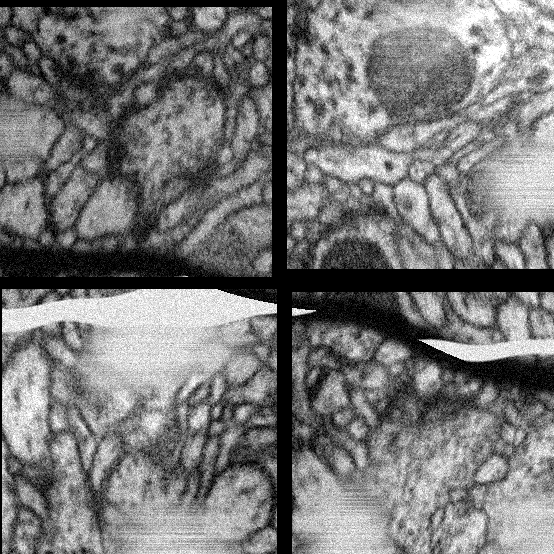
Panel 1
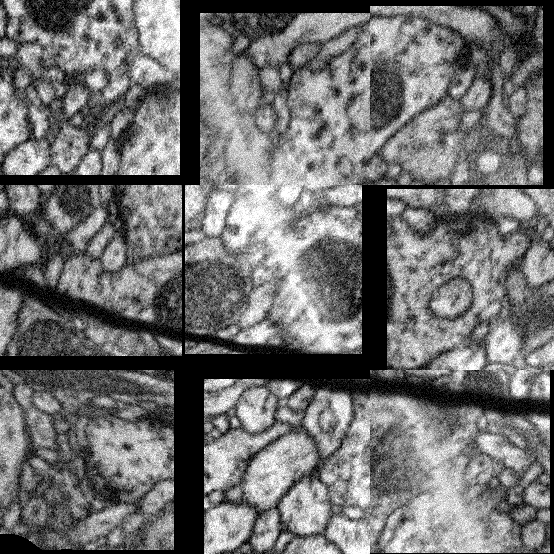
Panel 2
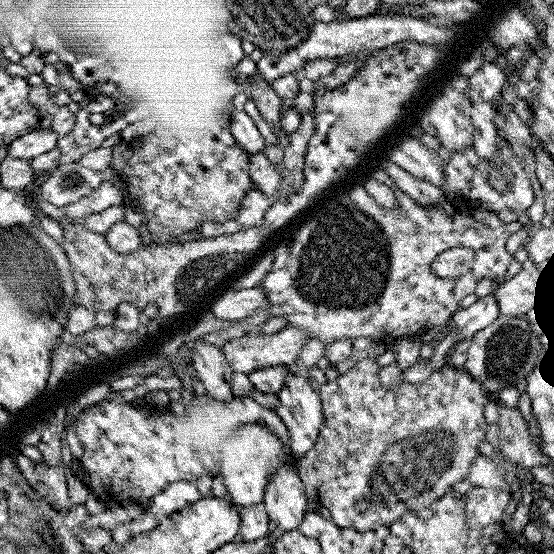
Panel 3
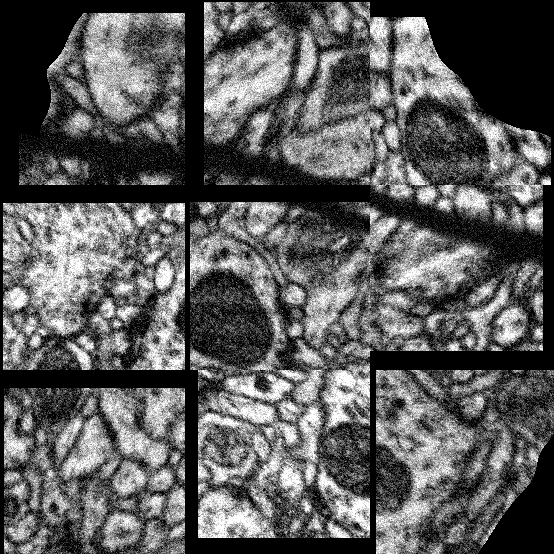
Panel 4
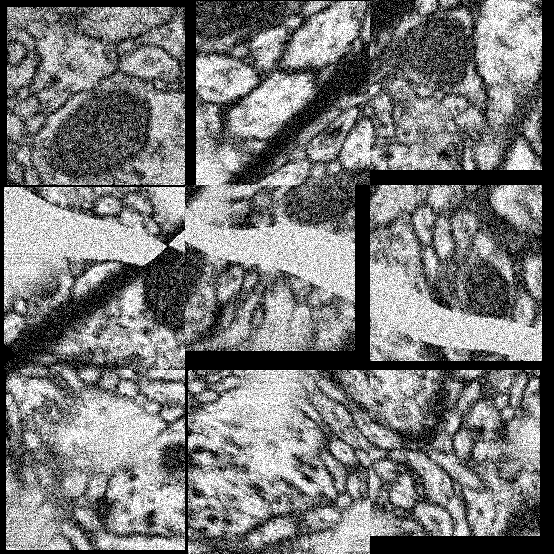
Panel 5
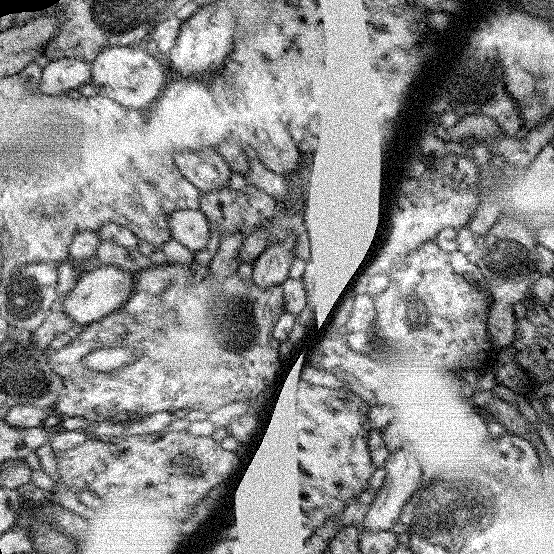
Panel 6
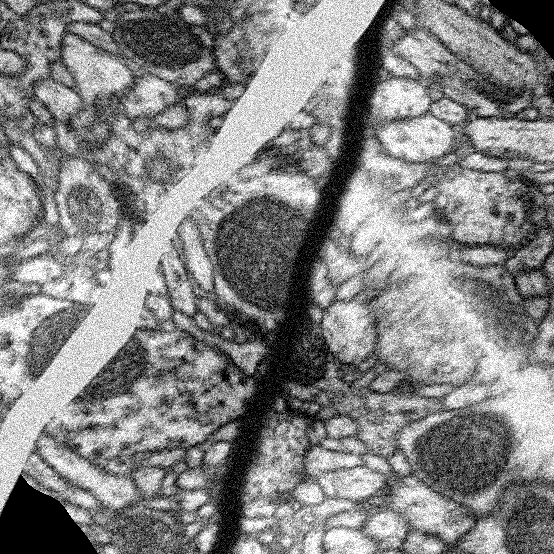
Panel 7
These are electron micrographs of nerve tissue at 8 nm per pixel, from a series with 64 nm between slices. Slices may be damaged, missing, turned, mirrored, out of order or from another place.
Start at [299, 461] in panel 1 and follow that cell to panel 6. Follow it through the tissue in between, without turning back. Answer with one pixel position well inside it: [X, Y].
[128, 75]

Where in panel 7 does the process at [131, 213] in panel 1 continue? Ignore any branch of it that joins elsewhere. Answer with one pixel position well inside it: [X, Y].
[318, 459]

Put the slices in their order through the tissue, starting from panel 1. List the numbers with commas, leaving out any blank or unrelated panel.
1, 4, 7, 3, 2, 5, 6

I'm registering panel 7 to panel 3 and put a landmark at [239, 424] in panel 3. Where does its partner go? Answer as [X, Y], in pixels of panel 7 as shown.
[390, 158]

